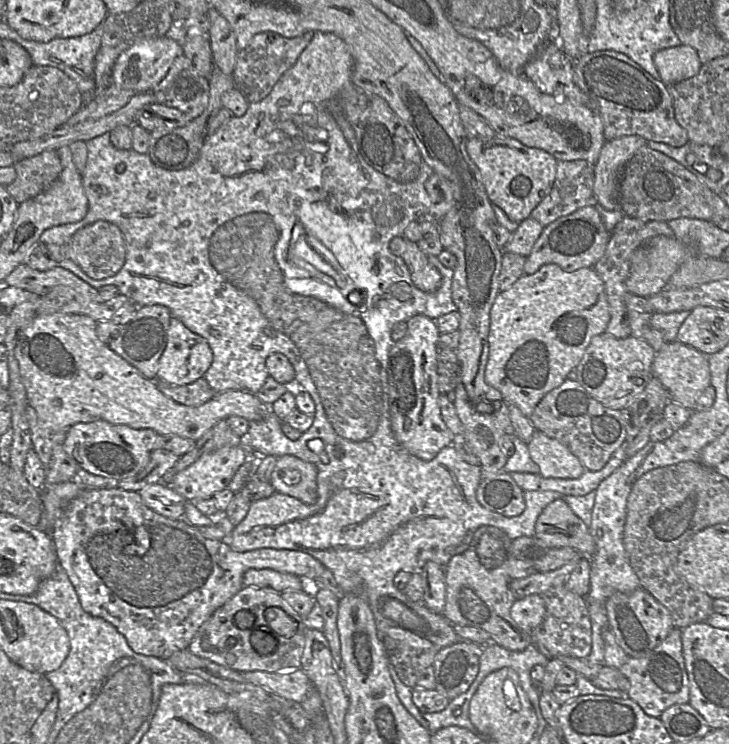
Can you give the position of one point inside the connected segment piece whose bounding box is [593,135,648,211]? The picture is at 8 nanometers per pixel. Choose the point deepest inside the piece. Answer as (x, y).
(614, 155)

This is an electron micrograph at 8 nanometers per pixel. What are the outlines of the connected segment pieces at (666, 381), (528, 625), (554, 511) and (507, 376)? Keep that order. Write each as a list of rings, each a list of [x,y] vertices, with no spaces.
[[[677,340],[665,342],[652,363],[653,376],[657,377],[670,395],[670,401],[695,410],[699,395],[710,385],[709,355]]]
[[[532,594],[517,599],[511,607],[510,616],[519,628],[532,633],[543,622],[545,611],[543,596]]]
[[[562,499],[554,500],[541,512],[536,521],[534,537],[541,546],[571,547],[587,557],[591,557],[596,550],[589,527]]]
[[[551,263],[544,264],[534,274],[522,275],[509,289],[497,295],[491,308],[485,381],[497,389],[508,404],[516,405],[529,418],[539,401],[575,370],[591,339],[606,332],[610,318],[604,283],[592,267],[566,272]]]

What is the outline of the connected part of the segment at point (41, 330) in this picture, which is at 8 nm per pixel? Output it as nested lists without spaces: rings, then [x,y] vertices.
[[[55,313],[36,316],[18,335],[14,357],[25,387],[28,403],[35,410],[44,428],[51,431],[67,431],[71,426],[94,421],[107,421],[114,425],[126,425],[134,429],[152,429],[158,435],[176,435],[199,440],[208,430],[229,416],[241,416],[248,421],[262,420],[271,412],[256,394],[229,390],[216,394],[208,402],[197,406],[185,406],[165,396],[155,380],[144,377],[134,366],[116,354],[97,334],[97,322],[84,314]]]

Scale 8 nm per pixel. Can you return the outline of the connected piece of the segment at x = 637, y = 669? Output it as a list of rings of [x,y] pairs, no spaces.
[[[674,628],[648,656],[629,657],[619,670],[628,679],[628,697],[650,717],[659,718],[669,707],[689,702],[689,680],[682,650],[682,631]]]

